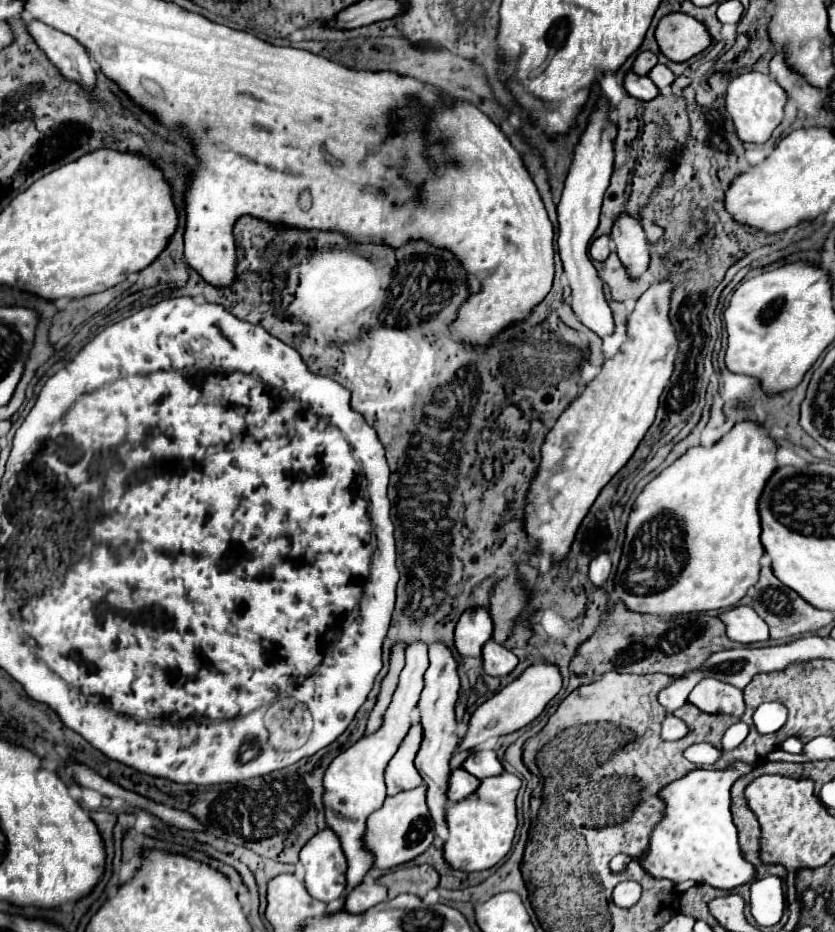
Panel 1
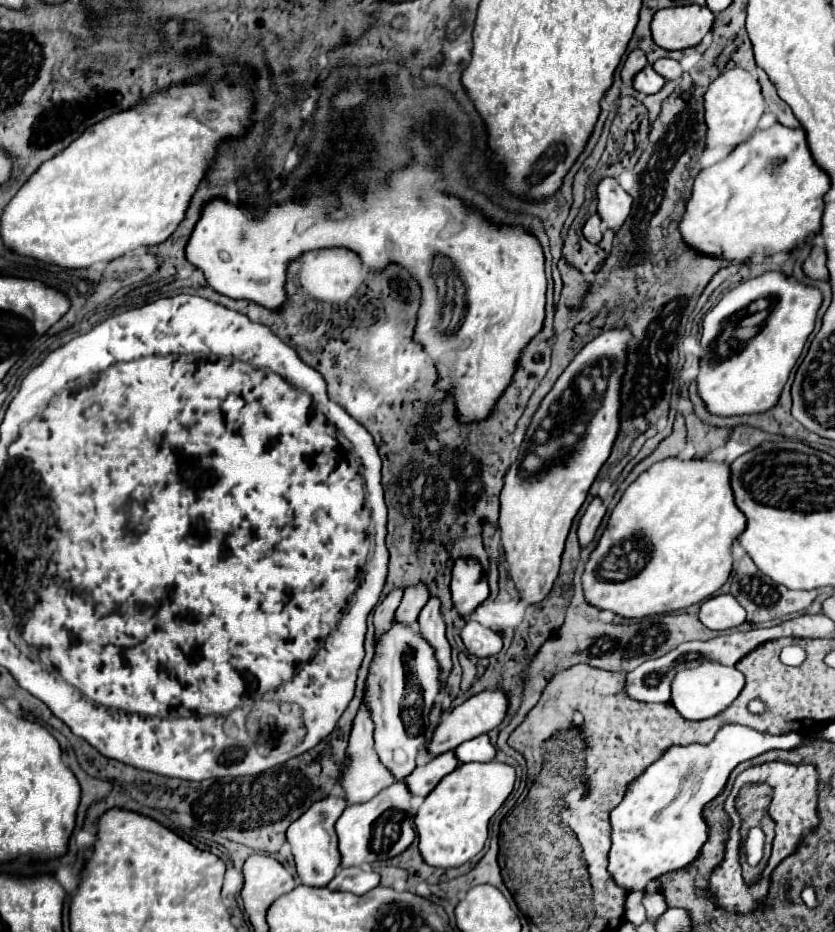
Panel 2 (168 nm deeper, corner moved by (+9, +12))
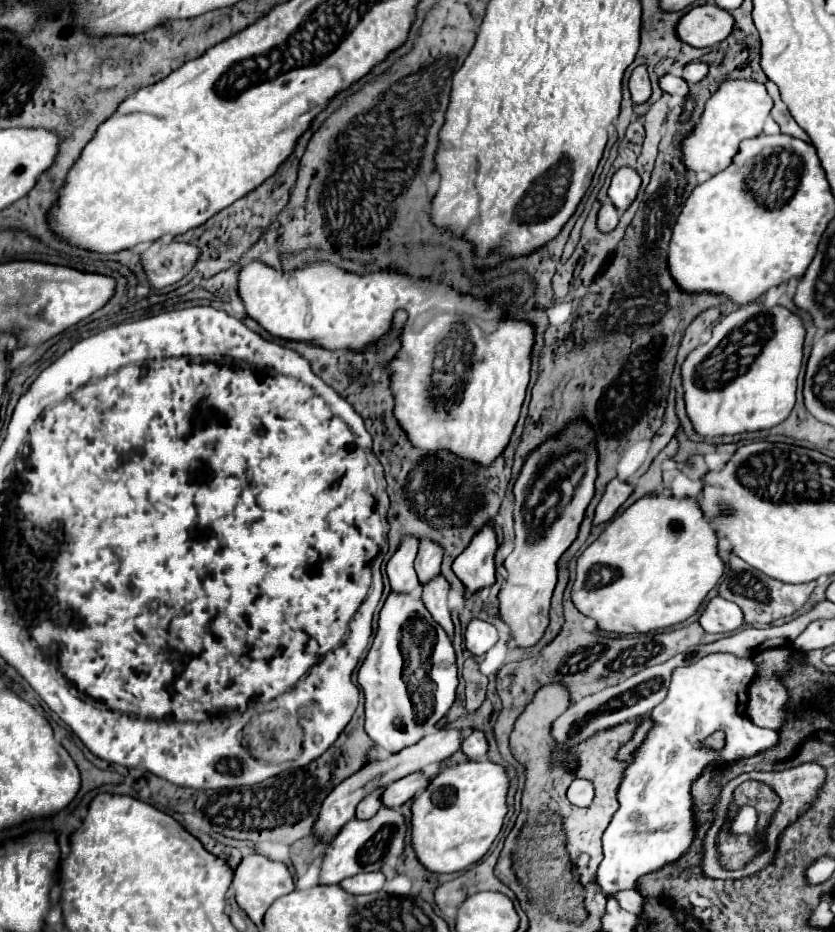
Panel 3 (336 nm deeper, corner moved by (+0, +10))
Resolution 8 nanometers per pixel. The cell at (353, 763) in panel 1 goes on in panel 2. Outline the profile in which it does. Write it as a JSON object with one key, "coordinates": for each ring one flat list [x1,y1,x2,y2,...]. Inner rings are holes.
{"coordinates":[[407,586,405,594,403,594,403,600,401,600,401,604,395,612,397,620,415,624,421,608,427,602,427,598,429,598,429,590,425,590,425,586]]}

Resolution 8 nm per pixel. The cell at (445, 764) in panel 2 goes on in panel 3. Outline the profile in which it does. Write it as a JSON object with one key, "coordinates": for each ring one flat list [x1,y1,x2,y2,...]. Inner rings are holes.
{"coordinates":[[414,772,410,776,396,780,394,784,390,784,390,788,386,788,384,804,390,806,390,808,400,808,408,800,412,800,420,790,424,790,430,784,430,780,432,778,424,776,422,772]]}

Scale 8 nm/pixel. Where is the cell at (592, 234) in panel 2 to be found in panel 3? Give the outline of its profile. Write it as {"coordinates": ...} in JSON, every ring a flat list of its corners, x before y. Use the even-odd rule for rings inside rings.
{"coordinates":[[604,202,604,206,598,212,598,230,612,232,618,224,618,218,620,218,620,212,610,202]]}

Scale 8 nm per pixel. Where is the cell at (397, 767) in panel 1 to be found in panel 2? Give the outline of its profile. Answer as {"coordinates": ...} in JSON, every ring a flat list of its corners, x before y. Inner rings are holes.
{"coordinates":[[393,620,375,642,375,656,365,680,363,704,375,724,375,752,397,780,409,776,415,768,419,746,425,742,429,714,441,692,441,668,433,656,433,648,421,638,419,626]]}

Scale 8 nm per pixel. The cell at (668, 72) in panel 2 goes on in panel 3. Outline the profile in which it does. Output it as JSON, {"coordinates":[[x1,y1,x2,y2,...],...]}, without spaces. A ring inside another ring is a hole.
{"coordinates":[[690,62,682,68,682,78,688,82,688,84,694,84,694,82,700,82,704,76,708,74,708,66,702,64,702,62]]}

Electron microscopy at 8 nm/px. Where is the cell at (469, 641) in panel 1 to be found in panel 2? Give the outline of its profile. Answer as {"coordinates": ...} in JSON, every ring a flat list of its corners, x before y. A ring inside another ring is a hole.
{"coordinates":[[457,558,453,564,451,594,461,616,473,612,489,596,487,578,479,562,473,562,473,558]]}

